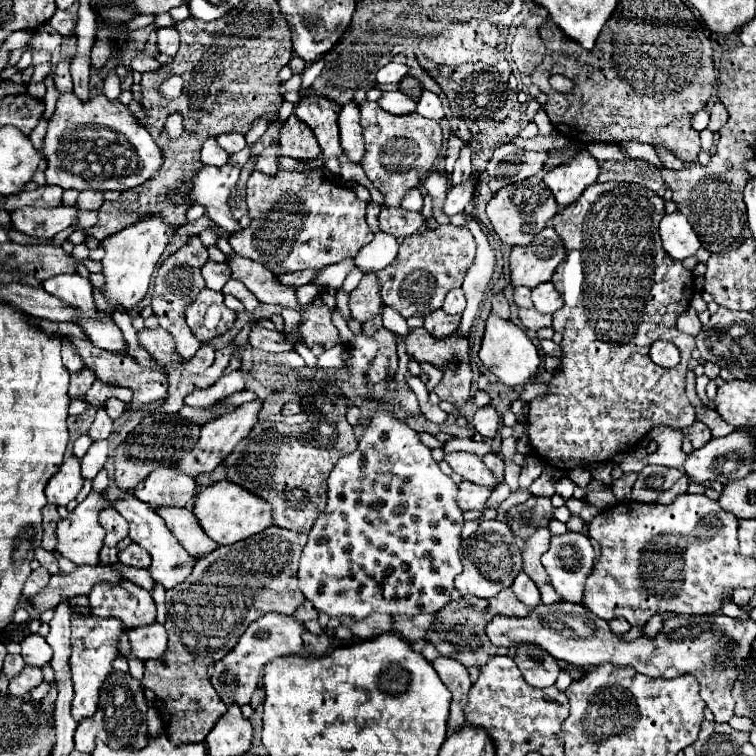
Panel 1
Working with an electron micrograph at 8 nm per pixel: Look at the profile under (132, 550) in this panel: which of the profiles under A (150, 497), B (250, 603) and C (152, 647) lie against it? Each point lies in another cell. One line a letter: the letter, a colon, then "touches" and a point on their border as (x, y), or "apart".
A: apart
B: apart
C: apart

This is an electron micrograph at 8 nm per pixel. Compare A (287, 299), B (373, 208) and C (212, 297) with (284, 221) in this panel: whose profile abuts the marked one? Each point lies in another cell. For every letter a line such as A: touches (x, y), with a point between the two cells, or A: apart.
A: touches (258, 262)
B: touches (367, 222)
C: apart

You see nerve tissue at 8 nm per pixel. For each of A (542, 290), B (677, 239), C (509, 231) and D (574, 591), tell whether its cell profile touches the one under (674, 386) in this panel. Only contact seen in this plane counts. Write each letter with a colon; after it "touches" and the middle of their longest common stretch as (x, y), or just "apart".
A: touches (559, 294)
B: touches (661, 242)
C: touches (553, 215)
D: apart

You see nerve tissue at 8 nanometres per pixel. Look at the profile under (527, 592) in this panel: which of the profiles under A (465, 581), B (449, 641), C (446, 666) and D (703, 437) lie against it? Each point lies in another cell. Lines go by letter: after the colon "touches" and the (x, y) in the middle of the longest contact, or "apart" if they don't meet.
A: touches (515, 578)
B: touches (519, 599)
C: apart
D: apart

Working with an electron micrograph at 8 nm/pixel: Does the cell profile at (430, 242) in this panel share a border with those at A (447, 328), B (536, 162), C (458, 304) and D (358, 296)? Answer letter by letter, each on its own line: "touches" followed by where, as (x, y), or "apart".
A: touches (433, 311)
B: apart
C: touches (447, 293)
D: touches (381, 288)

